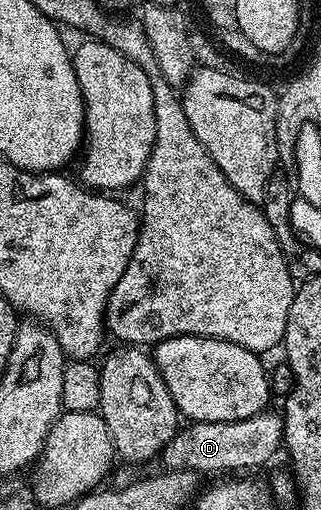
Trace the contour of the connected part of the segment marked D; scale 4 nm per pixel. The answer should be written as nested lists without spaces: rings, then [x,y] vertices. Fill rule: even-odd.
[[[264,411],[253,415],[249,419],[241,419],[240,421],[218,421],[217,423],[209,423],[208,421],[197,421],[188,424],[186,427],[180,428],[179,432],[175,434],[175,438],[170,441],[164,448],[161,454],[161,462],[163,461],[162,468],[170,471],[173,469],[190,469],[192,473],[196,475],[202,475],[202,473],[219,473],[215,475],[223,475],[226,469],[239,469],[235,471],[251,471],[247,469],[259,469],[275,452],[280,452],[281,446],[283,445],[283,418],[278,412],[271,413],[272,411]]]

